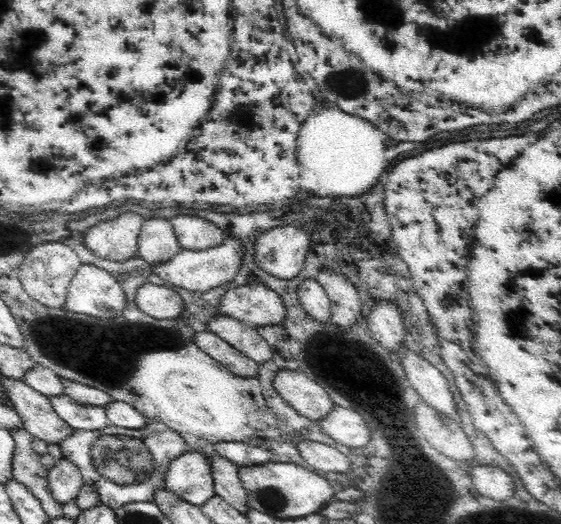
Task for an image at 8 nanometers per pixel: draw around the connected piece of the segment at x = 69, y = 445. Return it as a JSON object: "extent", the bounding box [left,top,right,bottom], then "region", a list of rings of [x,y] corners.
{"extent":[59,421,187,508],"region":[[[147,421],[142,429],[126,431],[123,427],[110,424],[98,431],[74,430],[70,437],[59,443],[62,456],[75,463],[81,471],[84,485],[89,485],[100,494],[100,501],[112,508],[134,501],[152,502],[153,494],[160,485],[165,485],[165,475],[173,459],[187,451],[187,443],[179,433],[160,422]]]}

